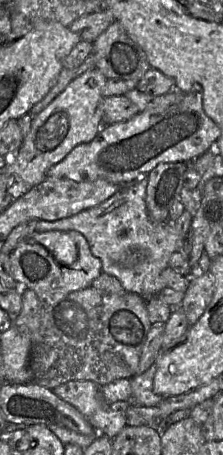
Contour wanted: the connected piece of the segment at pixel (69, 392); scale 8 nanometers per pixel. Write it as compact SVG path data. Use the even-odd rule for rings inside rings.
M90 380L66 382L52 391L65 402L73 405L90 422L99 435L114 437L127 425L127 401L107 404L100 393L100 387Z

